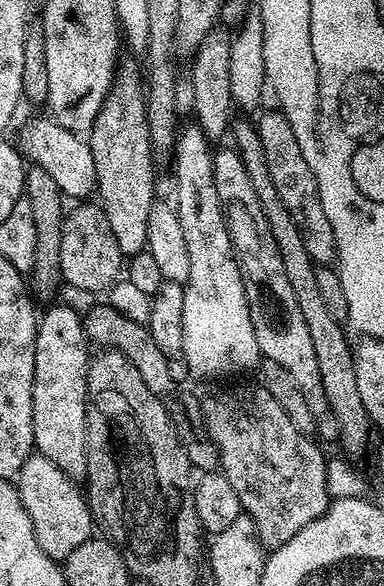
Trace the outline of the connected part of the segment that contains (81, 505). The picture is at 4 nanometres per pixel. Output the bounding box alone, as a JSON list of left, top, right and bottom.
[17,451,93,561]

